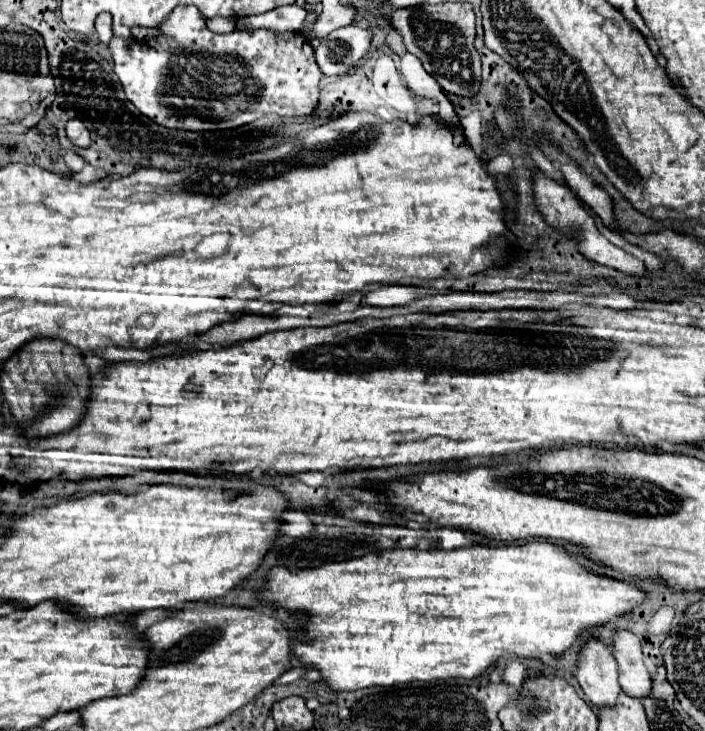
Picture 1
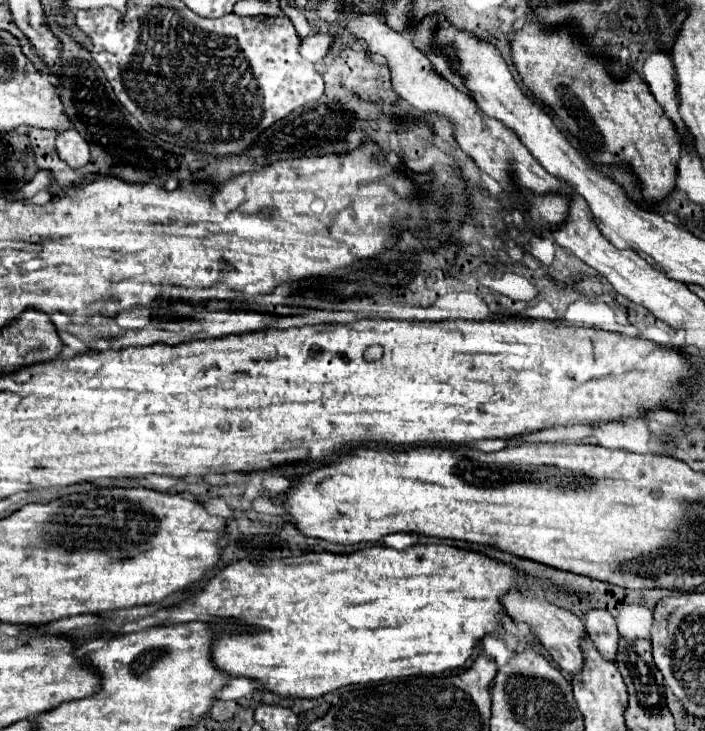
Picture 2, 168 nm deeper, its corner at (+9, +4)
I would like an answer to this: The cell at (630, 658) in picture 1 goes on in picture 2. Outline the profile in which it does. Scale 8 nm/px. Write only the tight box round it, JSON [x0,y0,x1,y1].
[586,610,620,662]

